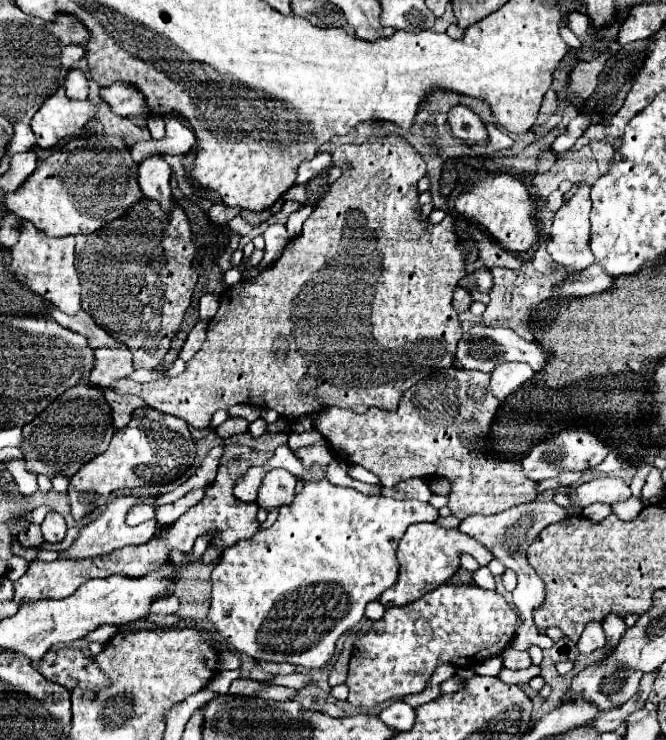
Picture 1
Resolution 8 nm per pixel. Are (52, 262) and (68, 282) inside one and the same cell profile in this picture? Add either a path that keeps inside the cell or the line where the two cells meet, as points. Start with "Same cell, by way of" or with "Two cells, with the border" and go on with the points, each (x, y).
Same cell, by way of (61, 272)

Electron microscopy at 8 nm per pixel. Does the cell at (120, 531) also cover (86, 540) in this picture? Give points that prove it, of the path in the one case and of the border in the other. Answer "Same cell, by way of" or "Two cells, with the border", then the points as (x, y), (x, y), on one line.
Same cell, by way of (103, 540)

